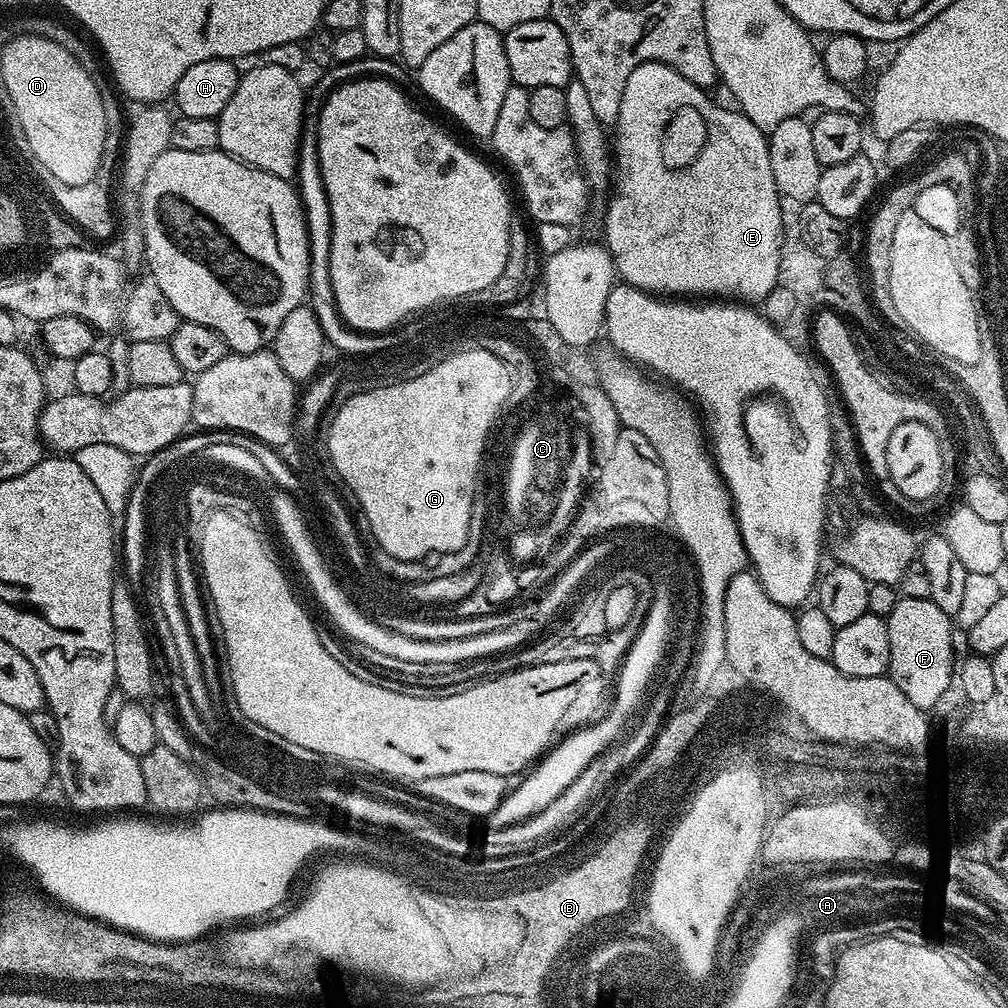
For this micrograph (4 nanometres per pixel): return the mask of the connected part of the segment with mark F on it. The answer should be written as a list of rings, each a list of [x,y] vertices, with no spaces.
[[[900,598],[893,612],[886,617],[890,634],[890,662],[887,675],[914,702],[914,706],[925,710],[932,707],[954,684],[954,660],[952,664],[953,617],[938,607],[931,598]]]

